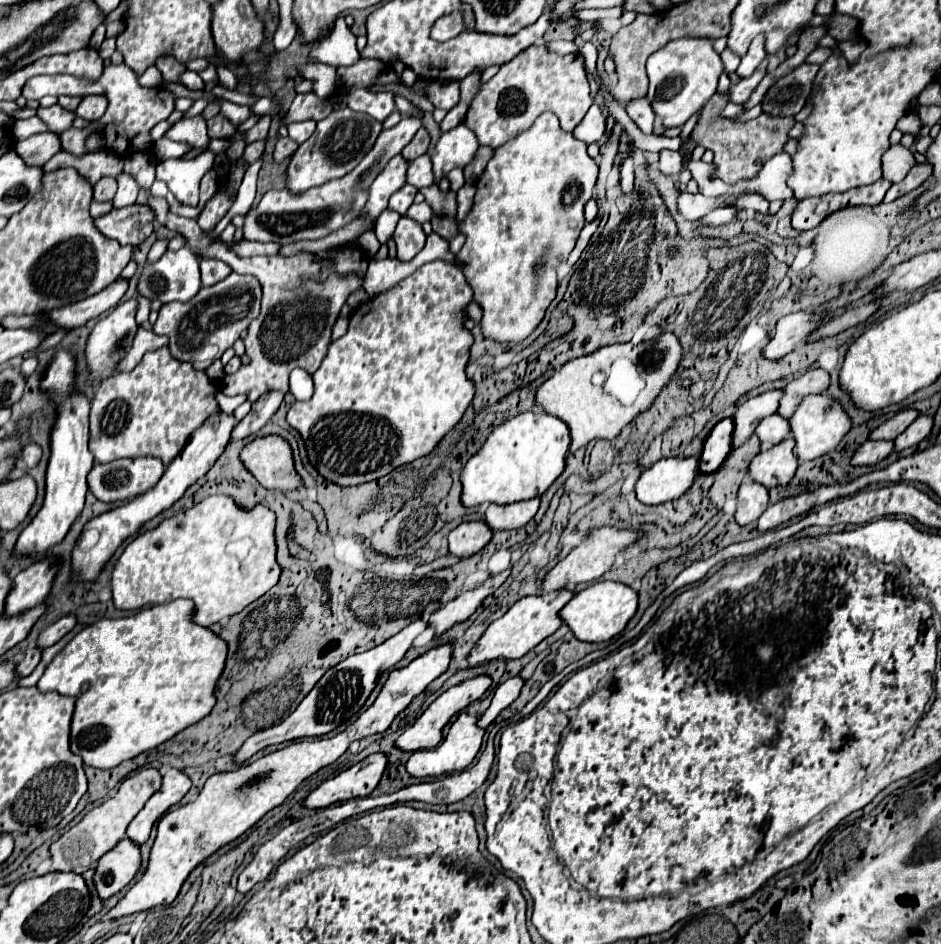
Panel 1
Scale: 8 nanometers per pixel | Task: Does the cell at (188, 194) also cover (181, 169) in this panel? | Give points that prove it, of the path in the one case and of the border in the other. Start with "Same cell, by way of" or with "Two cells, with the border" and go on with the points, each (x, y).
Same cell, by way of (179, 182)

